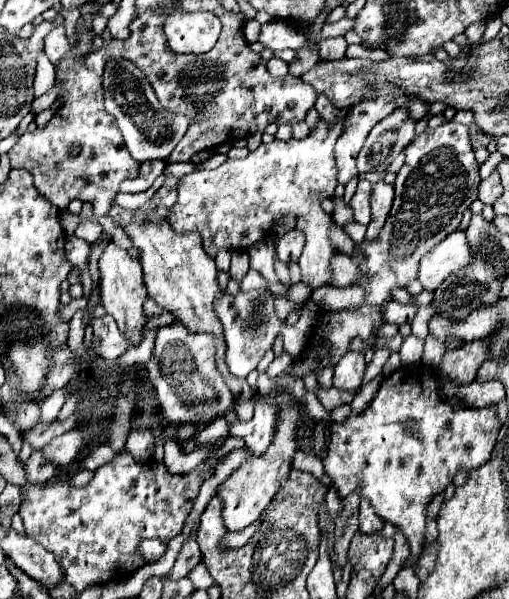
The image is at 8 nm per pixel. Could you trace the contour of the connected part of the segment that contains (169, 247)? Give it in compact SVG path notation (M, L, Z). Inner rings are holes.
M134 210L134 218L128 226L124 226L124 232L132 240L132 244L140 250L140 264L144 272L144 282L148 288L148 296L152 296L162 308L170 310L188 330L192 332L212 332L218 336L218 350L216 350L216 366L224 376L224 382L228 382L228 388L238 398L242 390L248 390L246 380L234 378L226 364L224 364L224 336L222 336L222 324L218 322L212 302L220 296L220 288L216 284L216 264L214 260L204 254L202 250L202 238L196 232L178 234L172 230L170 222L152 222L148 220L146 212Z

